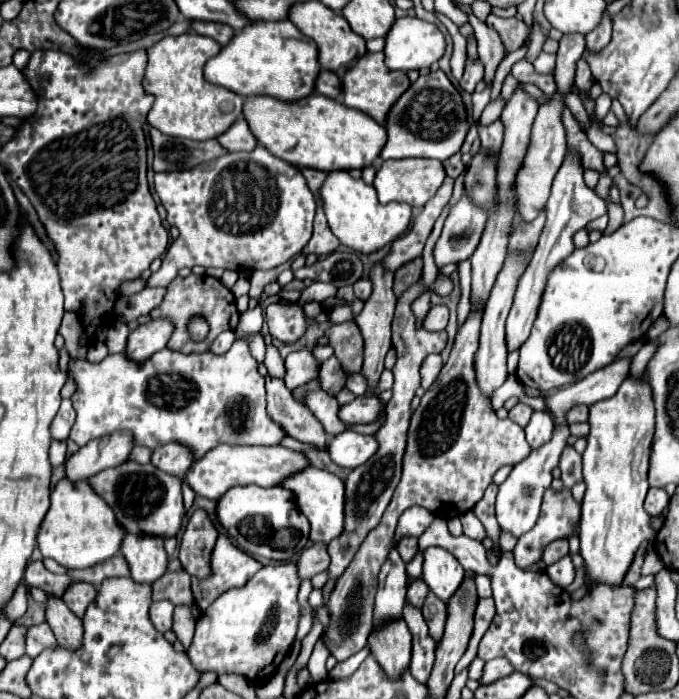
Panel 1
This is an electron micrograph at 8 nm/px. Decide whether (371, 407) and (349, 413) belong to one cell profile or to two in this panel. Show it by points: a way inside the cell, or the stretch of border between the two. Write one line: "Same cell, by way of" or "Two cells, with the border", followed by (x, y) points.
Same cell, by way of (359, 411)

